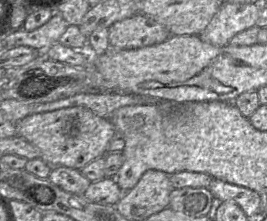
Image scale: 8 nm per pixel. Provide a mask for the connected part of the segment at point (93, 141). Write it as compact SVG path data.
M83 106L61 108L53 111L29 114L16 124L17 135L34 145L40 152L40 158L52 167L67 167L81 170L93 160L108 153L108 145L116 133L108 118L101 117Z

